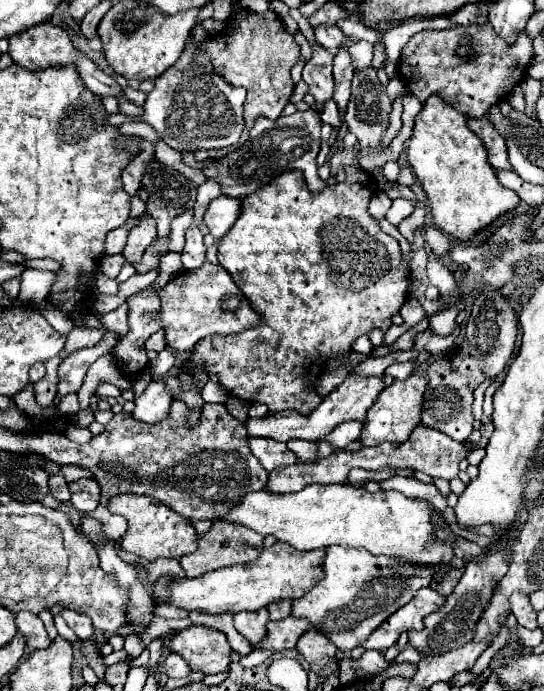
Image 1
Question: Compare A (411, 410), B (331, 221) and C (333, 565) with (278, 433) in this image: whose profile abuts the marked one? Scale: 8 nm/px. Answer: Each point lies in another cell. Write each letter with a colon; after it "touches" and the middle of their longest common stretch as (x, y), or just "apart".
A: touches (373, 402)
B: touches (298, 410)
C: apart

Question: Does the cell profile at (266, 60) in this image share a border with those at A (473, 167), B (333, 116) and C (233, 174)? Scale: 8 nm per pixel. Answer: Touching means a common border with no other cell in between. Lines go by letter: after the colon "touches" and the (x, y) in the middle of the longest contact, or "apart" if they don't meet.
A: apart
B: apart
C: touches (253, 125)

